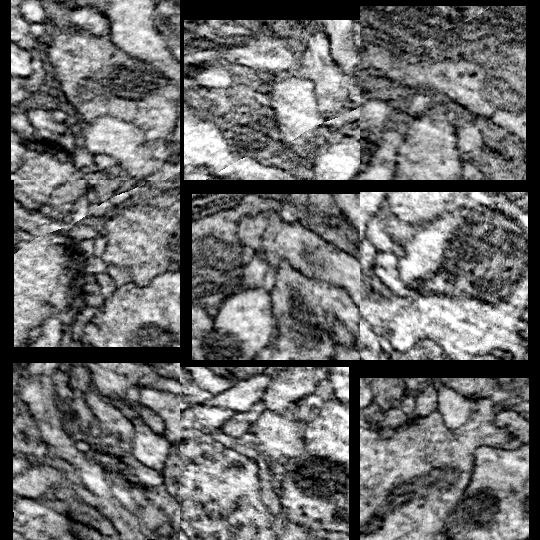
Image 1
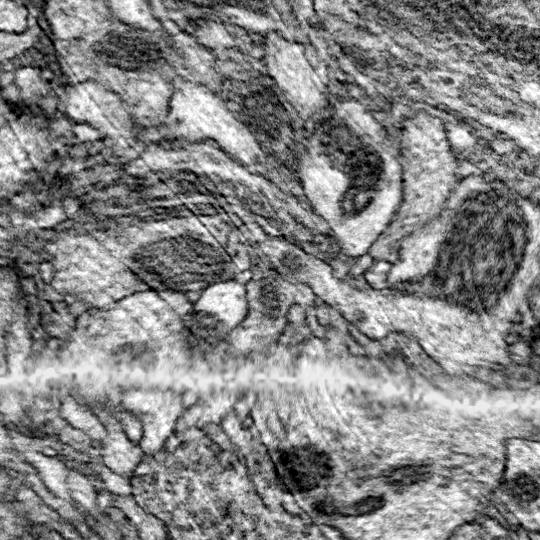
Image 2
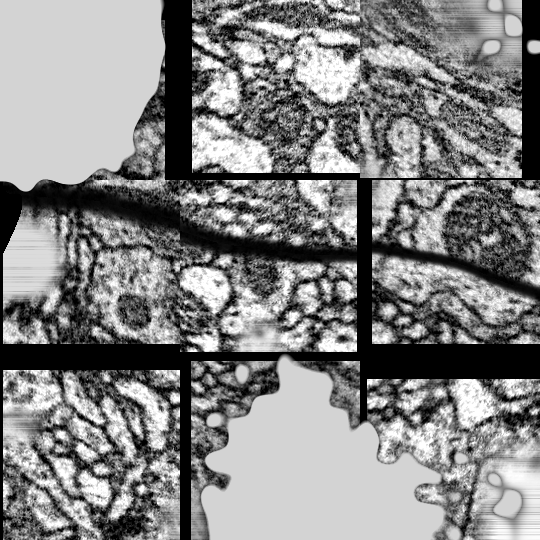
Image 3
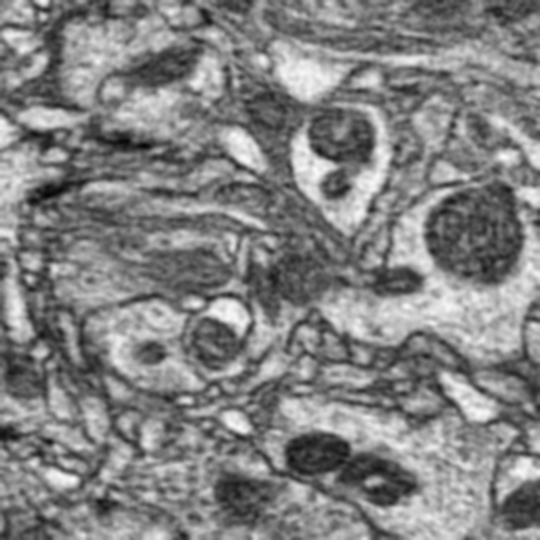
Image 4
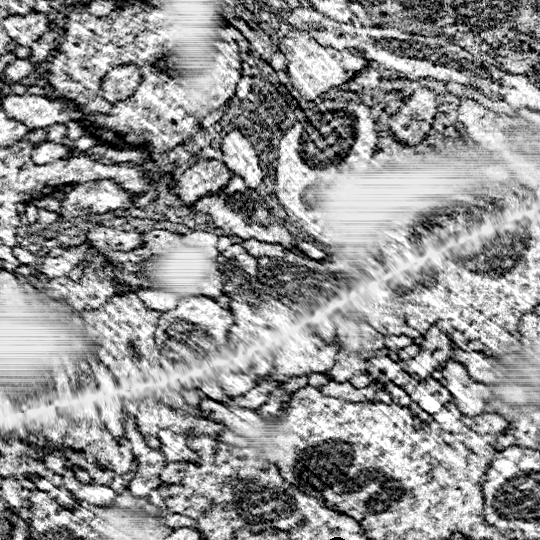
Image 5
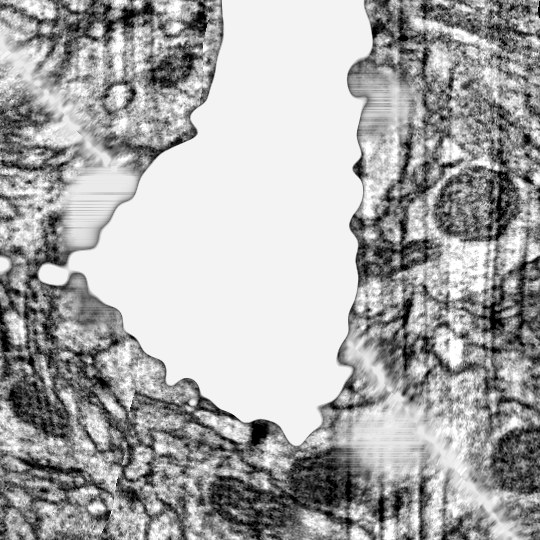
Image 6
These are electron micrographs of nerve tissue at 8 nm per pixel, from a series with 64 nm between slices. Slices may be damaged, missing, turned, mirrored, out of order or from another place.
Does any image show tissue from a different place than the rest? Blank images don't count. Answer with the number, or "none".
none

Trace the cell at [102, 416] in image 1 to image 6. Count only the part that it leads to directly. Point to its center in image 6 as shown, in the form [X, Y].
[67, 396]

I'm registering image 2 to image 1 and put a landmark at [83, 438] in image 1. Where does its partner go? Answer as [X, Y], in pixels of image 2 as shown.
[51, 444]

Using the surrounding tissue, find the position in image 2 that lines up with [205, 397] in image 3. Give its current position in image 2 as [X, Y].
[208, 406]

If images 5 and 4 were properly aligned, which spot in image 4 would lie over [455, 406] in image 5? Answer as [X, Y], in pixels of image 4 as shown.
[458, 412]

